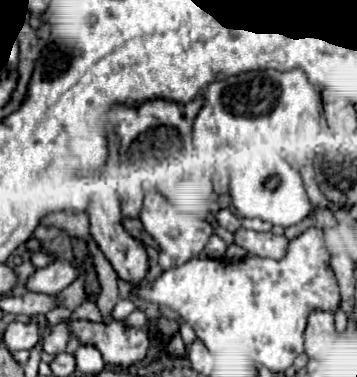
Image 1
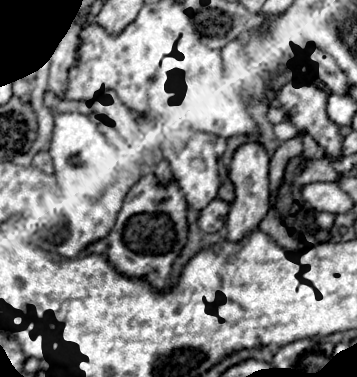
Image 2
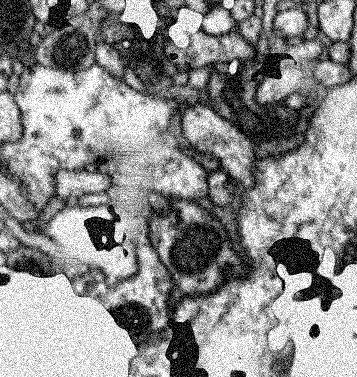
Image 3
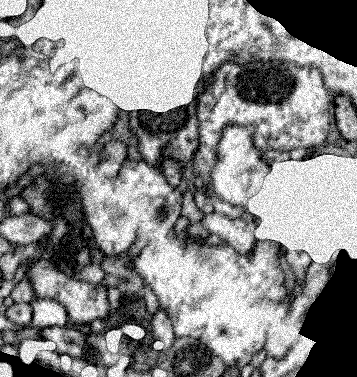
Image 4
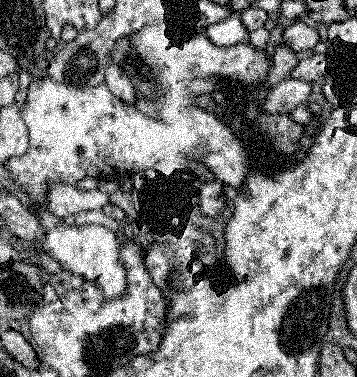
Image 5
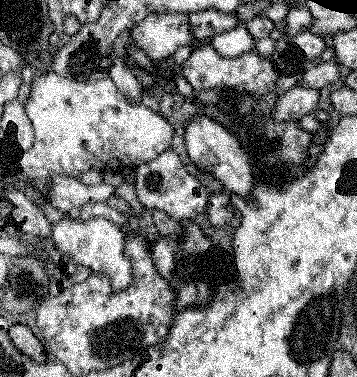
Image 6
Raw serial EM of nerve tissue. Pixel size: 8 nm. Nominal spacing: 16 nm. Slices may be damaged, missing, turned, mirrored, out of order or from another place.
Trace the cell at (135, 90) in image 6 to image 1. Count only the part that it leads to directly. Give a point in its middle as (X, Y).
(202, 360)

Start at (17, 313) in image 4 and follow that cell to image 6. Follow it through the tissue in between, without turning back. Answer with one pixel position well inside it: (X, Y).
(261, 28)

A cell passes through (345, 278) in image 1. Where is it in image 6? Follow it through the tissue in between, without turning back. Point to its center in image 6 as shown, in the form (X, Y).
(33, 221)

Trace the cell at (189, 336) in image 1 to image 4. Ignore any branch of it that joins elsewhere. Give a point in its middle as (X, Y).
(152, 304)

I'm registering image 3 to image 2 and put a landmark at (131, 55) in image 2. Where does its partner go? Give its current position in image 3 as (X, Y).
(45, 134)

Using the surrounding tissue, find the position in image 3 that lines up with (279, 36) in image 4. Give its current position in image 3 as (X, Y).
(133, 376)

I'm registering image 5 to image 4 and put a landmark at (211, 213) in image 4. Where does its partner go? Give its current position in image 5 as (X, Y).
(103, 207)

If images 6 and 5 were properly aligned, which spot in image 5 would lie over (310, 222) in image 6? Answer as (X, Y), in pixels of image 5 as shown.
(302, 213)

